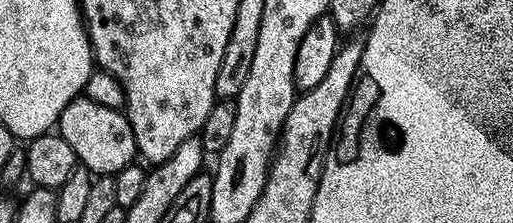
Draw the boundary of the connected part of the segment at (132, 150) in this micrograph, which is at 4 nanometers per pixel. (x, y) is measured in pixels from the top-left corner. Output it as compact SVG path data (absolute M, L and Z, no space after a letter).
M83 95L74 98L70 103L66 103L58 122L58 132L62 139L66 139L66 143L70 143L70 148L74 151L77 162L88 168L93 175L118 174L137 160L134 131L127 116L120 109L102 107L102 103L94 103Z

